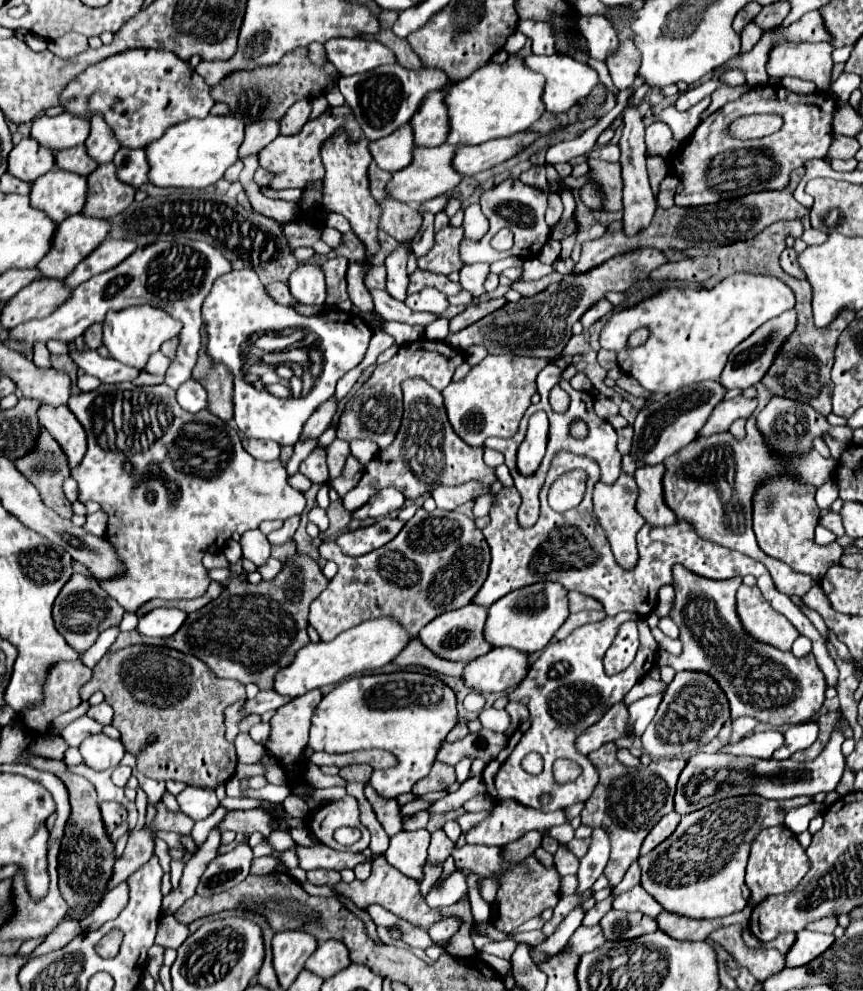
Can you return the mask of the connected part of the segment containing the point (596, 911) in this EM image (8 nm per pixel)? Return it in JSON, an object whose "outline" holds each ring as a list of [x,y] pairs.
{"outline":[[[607,897],[605,901],[599,901],[593,909],[589,909],[585,913],[585,919],[583,919],[583,925],[597,925],[601,921],[601,917],[611,909],[611,897]]]}

